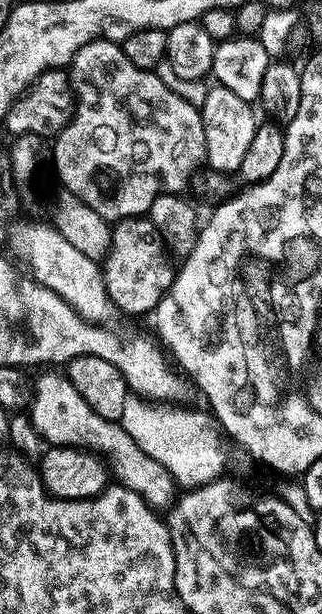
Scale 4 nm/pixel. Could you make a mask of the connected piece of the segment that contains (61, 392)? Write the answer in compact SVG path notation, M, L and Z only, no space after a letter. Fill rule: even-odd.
M67 374L44 375L31 392L30 412L32 411L32 427L45 439L45 444L54 447L78 447L91 451L105 463L113 480L122 487L138 493L155 510L169 508L177 498L178 486L172 474L164 465L158 463L138 448L138 445L126 433L119 422L98 417L86 401L74 389Z

